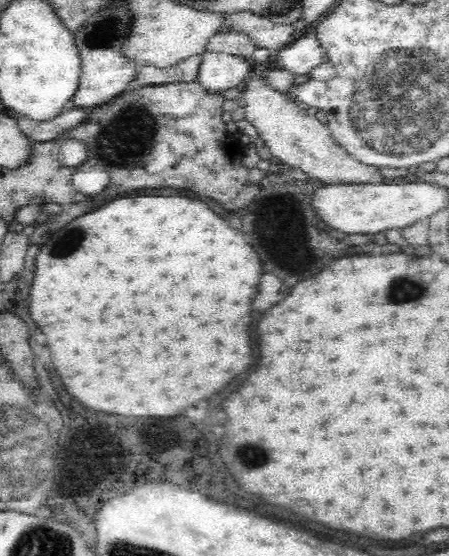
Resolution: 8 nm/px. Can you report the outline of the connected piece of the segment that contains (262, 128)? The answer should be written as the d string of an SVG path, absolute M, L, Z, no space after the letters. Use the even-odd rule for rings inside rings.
M264 80L247 83L244 93L245 120L256 128L259 136L265 139L271 155L278 157L308 177L321 183L377 183L384 177L376 166L359 162L346 153L330 135L328 128L316 117L310 117L306 108L300 106L287 95L280 94L266 86Z

